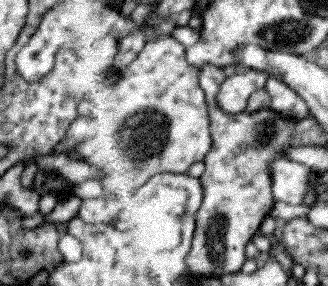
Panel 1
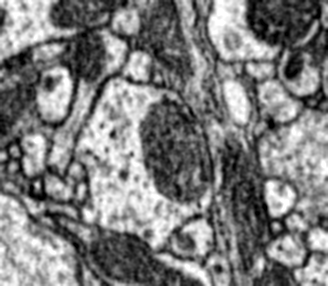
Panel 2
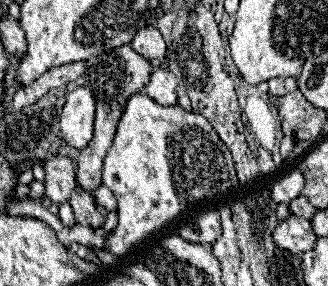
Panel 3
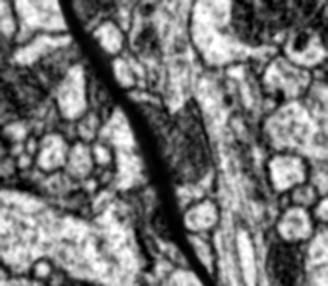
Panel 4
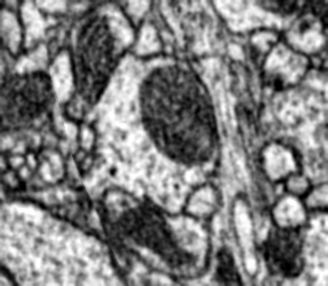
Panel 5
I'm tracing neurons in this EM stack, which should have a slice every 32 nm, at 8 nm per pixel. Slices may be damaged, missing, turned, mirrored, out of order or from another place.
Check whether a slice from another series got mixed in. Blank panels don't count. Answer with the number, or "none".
1

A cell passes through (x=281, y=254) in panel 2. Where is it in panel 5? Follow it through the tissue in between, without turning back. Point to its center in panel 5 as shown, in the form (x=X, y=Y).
(x=291, y=212)

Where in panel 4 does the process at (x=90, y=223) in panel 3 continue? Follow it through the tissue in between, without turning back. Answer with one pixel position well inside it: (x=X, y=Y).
(x=80, y=163)

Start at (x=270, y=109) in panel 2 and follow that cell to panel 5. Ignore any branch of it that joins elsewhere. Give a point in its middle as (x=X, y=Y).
(x=283, y=68)

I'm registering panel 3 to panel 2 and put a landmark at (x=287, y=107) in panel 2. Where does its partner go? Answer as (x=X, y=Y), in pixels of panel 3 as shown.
(x=310, y=121)

